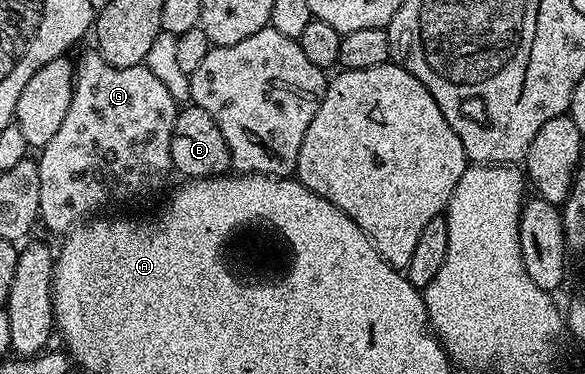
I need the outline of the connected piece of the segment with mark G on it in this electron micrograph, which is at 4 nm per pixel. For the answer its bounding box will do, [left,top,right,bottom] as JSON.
[38,49,178,233]

